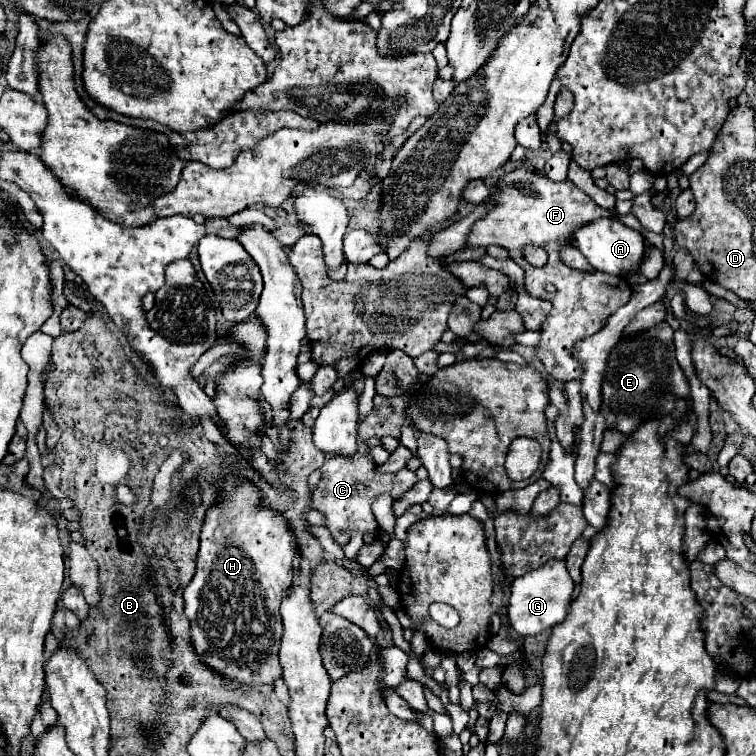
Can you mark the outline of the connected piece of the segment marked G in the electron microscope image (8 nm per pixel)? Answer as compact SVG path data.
M548 559L542 567L528 571L522 577L516 577L512 581L512 597L508 605L512 627L524 637L538 635L544 629L554 627L556 623L568 617L572 605L572 591L574 591L574 581L566 569L566 559Z

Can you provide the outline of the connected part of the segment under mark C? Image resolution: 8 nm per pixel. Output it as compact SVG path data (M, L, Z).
M354 453L350 457L336 455L326 459L322 465L322 479L312 495L312 507L324 513L326 527L330 529L334 541L338 541L344 547L350 541L350 531L358 531L362 535L378 533L378 521L372 513L372 503L378 495L390 493L392 483L392 473L378 473L378 465L374 463L372 453Z

